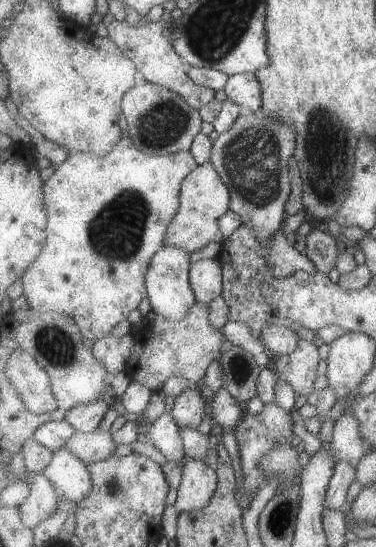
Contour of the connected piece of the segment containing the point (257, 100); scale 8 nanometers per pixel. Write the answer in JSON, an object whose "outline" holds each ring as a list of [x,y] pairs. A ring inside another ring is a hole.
{"outline":[[[256,73],[231,76],[223,94],[246,111],[262,113],[264,90]]]}

